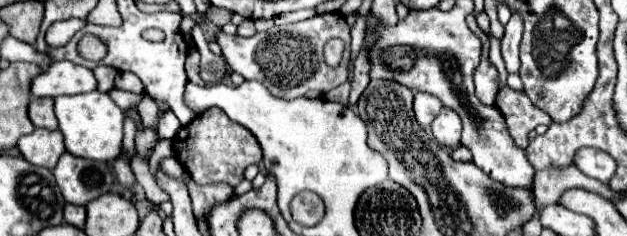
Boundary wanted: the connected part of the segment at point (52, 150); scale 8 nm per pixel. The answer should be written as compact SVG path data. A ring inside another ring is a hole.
M34 129L34 133L20 137L18 149L32 165L48 169L54 169L60 155L66 151L62 133L50 129Z

